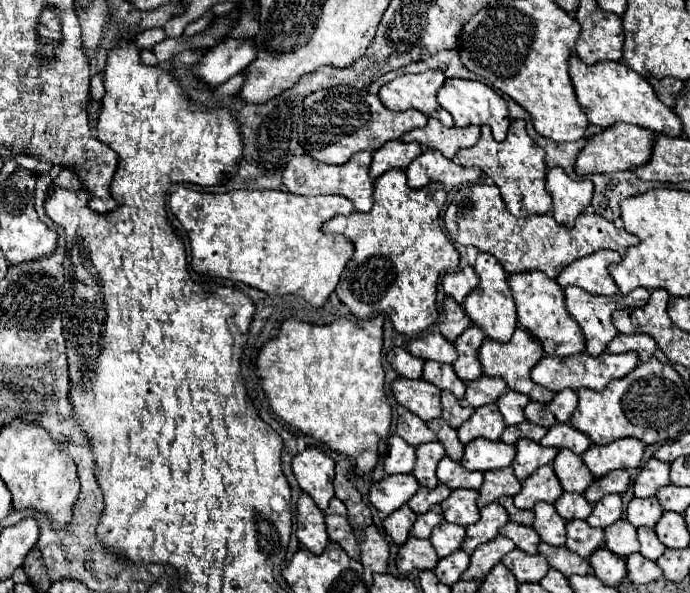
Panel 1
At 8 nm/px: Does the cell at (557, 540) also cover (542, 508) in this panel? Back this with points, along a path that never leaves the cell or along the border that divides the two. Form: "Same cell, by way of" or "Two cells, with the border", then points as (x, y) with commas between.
Same cell, by way of (556, 539), (546, 524)

